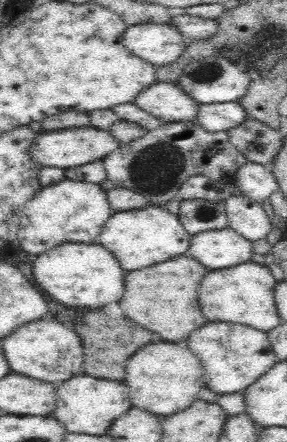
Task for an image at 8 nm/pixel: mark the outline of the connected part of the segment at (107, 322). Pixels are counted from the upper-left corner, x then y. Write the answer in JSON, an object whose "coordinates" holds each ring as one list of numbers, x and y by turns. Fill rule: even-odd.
{"coordinates":[[102,310,80,314,74,320,74,328,82,340,84,346,84,374,90,374,94,378,110,378,110,380,122,380,126,376,124,368,128,358,142,346,152,342,152,334,138,324,130,322,128,318,110,320]]}

